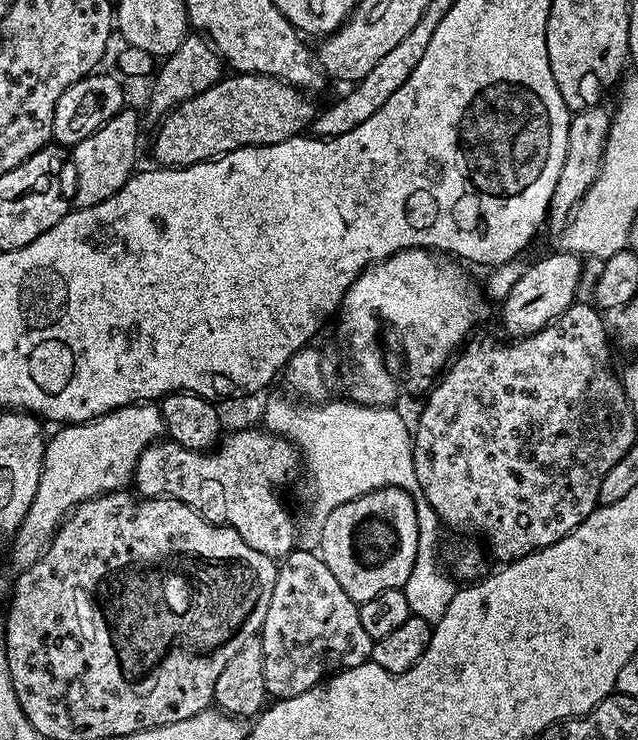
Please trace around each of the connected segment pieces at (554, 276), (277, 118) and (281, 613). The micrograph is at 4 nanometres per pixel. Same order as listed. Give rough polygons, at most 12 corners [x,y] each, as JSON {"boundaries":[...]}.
{"boundaries":[[[553,250],[502,302],[509,337],[529,336],[577,299],[581,257]],[[228,75],[159,121],[184,168],[301,135],[317,105],[273,76]],[[315,551],[279,561],[258,633],[289,700],[374,643]]]}

